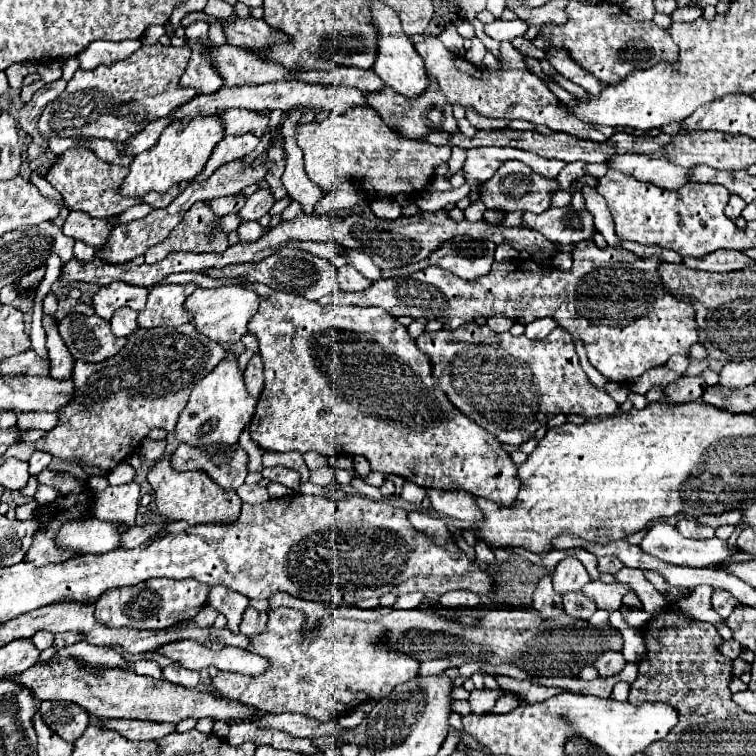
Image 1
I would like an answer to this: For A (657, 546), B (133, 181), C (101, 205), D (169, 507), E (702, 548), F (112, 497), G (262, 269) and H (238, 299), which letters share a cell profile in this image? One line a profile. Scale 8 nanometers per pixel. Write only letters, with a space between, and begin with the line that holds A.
A E
B
C
D
F
G
H

